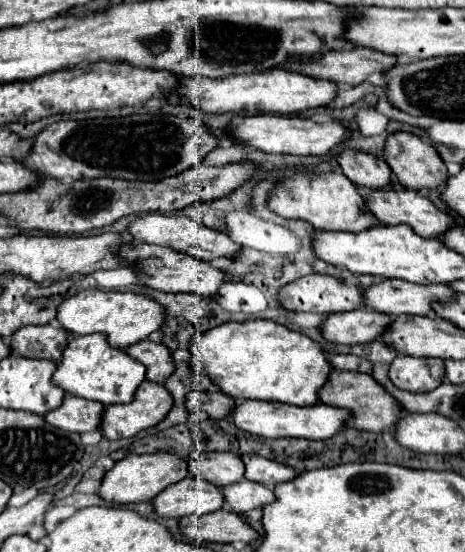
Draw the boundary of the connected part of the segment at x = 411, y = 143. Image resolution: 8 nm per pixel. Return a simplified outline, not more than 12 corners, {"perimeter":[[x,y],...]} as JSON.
{"perimeter":[[394,132],[384,156],[404,188],[440,188],[440,154],[416,134]]}

